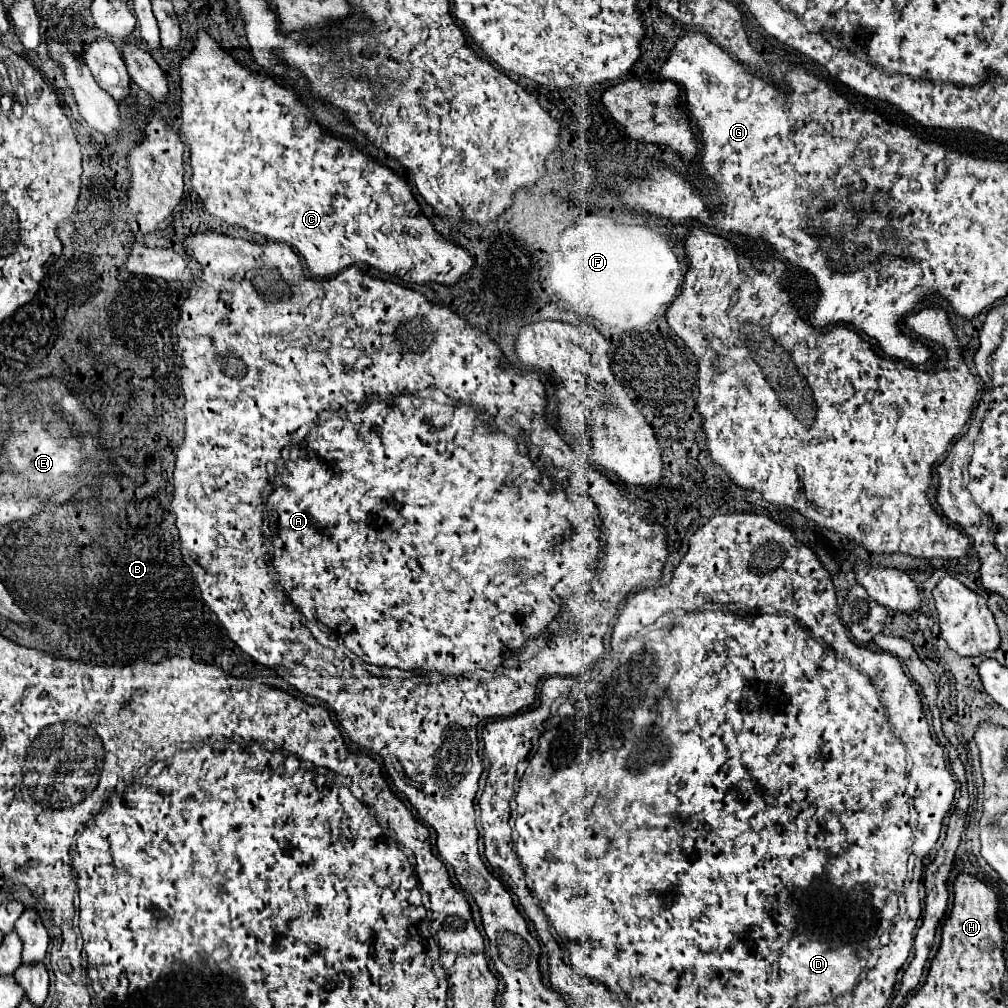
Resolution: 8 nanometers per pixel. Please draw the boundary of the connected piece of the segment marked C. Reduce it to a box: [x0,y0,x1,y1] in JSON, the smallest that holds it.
[179,32,473,284]

